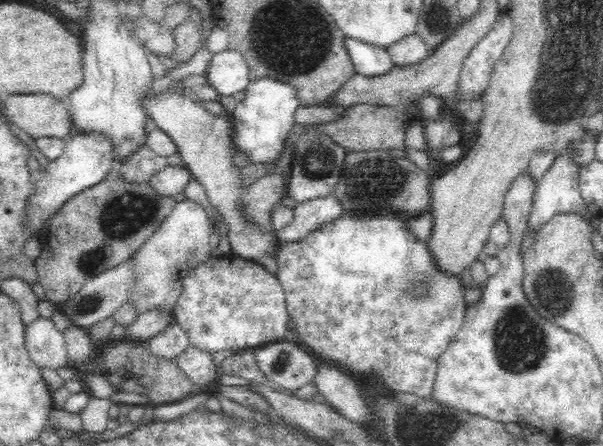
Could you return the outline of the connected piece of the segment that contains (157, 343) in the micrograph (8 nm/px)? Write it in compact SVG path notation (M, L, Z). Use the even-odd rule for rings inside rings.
M174 321L166 329L154 335L147 341L148 349L156 356L168 361L178 357L188 346L190 338Z

